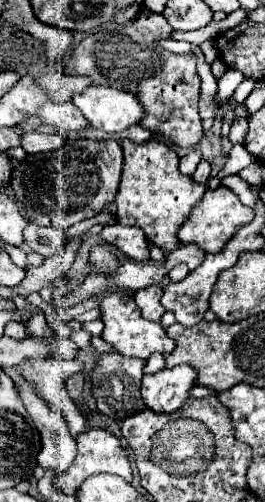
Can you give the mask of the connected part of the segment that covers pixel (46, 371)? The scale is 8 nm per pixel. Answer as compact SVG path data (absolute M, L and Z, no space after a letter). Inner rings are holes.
M27 359L21 363L21 375L53 409L62 411L75 438L84 431L86 421L70 399L65 389L65 379L81 369L83 365L79 361L65 359Z

